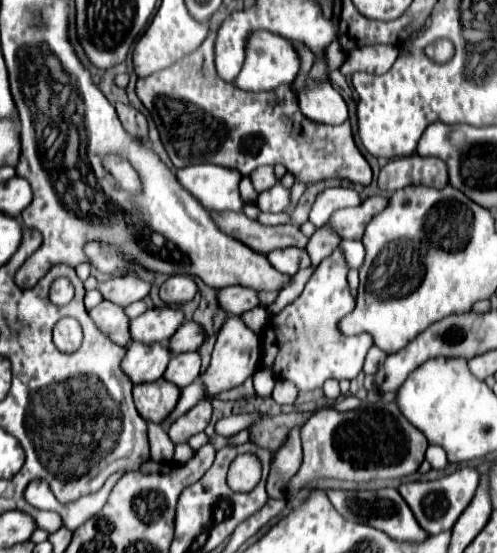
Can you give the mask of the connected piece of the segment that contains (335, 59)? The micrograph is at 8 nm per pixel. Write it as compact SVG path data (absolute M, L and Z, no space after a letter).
M335 40L335 42L327 48L327 66L329 66L329 72L335 70L335 68L339 68L343 62L345 62L345 54L343 54L339 42Z

